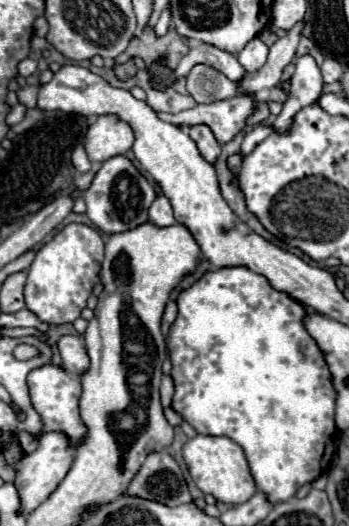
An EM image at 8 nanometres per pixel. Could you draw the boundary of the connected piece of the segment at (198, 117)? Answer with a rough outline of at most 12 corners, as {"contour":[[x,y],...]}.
{"contour":[[256,96],[196,104],[162,120],[208,124],[220,144],[230,142],[254,114]]}

